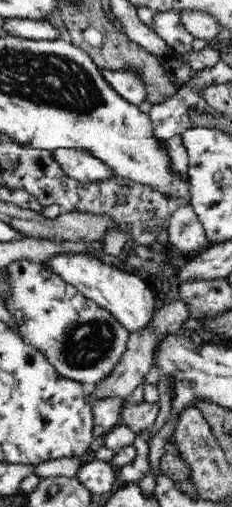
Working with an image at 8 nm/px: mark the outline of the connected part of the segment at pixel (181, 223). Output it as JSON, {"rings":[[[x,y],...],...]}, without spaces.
{"rings":[[[190,206],[180,207],[172,213],[167,230],[168,243],[182,253],[202,253],[211,247],[200,220],[193,214],[193,208]]]}

